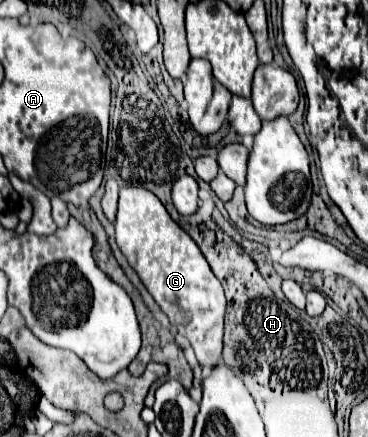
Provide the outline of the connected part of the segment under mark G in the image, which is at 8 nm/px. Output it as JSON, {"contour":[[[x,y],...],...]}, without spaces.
{"contour":[[[125,186],[119,190],[115,232],[123,256],[137,272],[139,280],[149,290],[159,308],[167,314],[169,322],[177,326],[179,334],[191,342],[199,364],[209,368],[217,364],[221,360],[223,316],[227,300],[221,282],[211,272],[197,244],[193,244],[193,238],[177,228],[153,192],[137,186]]]}

